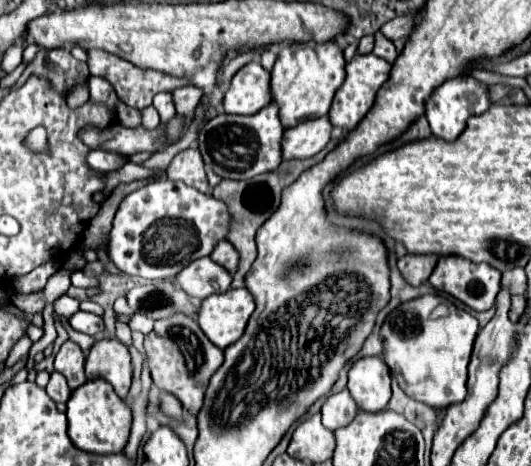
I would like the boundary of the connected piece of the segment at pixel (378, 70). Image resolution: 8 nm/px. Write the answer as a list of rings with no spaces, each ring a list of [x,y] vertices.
[[[356,54],[346,64],[346,80],[334,96],[334,102],[332,102],[332,108],[328,114],[332,124],[342,130],[352,130],[366,116],[366,112],[372,108],[372,104],[376,100],[376,92],[390,76],[390,68],[392,68],[392,64],[378,58],[376,54]]]

